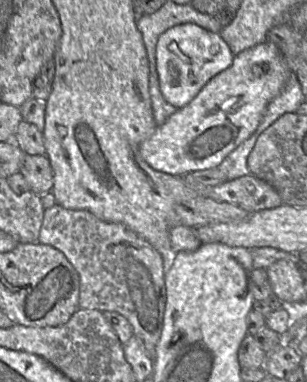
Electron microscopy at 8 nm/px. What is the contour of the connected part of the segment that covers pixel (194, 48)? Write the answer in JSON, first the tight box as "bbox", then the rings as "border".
{"bbox":[156,23,234,109],"border":[[[195,23],[167,29],[156,43],[156,69],[163,97],[177,109],[186,106],[212,77],[231,65],[233,58],[234,54],[218,33]]]}

